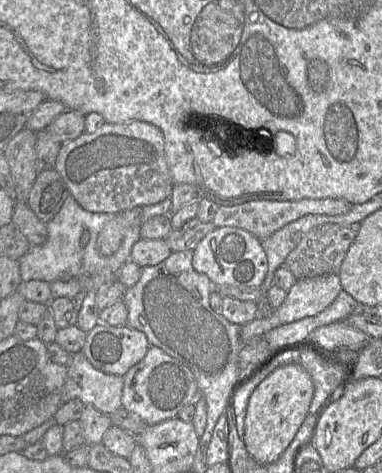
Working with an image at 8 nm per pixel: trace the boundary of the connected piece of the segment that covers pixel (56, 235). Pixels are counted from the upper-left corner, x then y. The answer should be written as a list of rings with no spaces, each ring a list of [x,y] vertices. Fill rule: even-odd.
[[[68,196],[57,215],[46,223],[48,231],[47,241],[41,245],[32,245],[28,252],[19,260],[22,282],[29,282],[32,280],[48,282],[51,287],[52,299],[65,297],[71,300],[78,293],[85,290],[77,278],[72,278],[69,281],[58,280],[65,273],[70,273],[72,277],[91,274],[115,274],[117,278],[117,272],[126,264],[126,262],[130,261],[133,245],[141,239],[141,225],[155,216],[169,214],[171,205],[171,197],[168,197],[157,204],[143,206],[140,213],[140,219],[137,223],[134,223],[127,228],[119,249],[113,255],[103,256],[96,249],[96,241],[105,224],[111,220],[116,213],[89,212],[82,208],[73,196]],[[84,230],[89,231],[90,239],[86,246],[82,247],[81,236]]]

